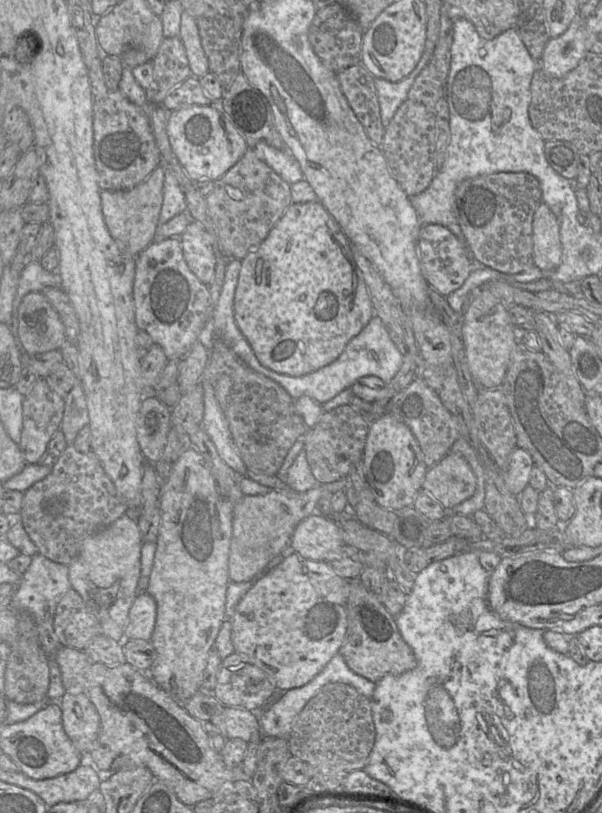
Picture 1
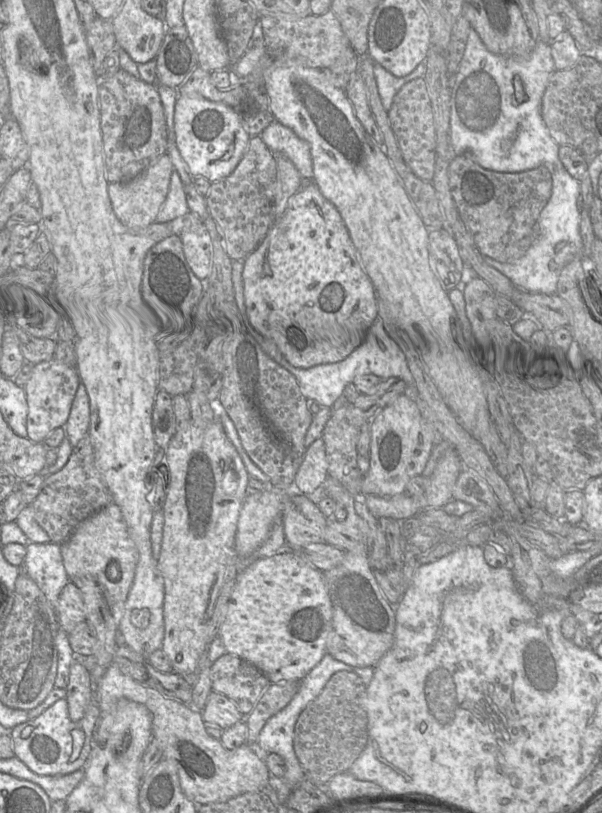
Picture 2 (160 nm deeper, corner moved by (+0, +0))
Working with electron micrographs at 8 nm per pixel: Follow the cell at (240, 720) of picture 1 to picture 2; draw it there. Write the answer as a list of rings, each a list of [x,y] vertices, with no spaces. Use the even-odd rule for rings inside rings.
[[[215,691],[209,694],[202,717],[204,722],[217,724],[224,730],[245,719],[232,700]]]

